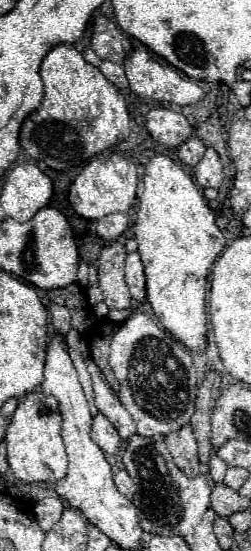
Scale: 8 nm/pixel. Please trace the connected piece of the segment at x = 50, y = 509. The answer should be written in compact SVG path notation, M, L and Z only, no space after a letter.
M45 497L35 505L35 515L37 521L41 525L43 531L47 531L53 523L57 523L57 519L61 517L63 511L63 503L59 497Z

